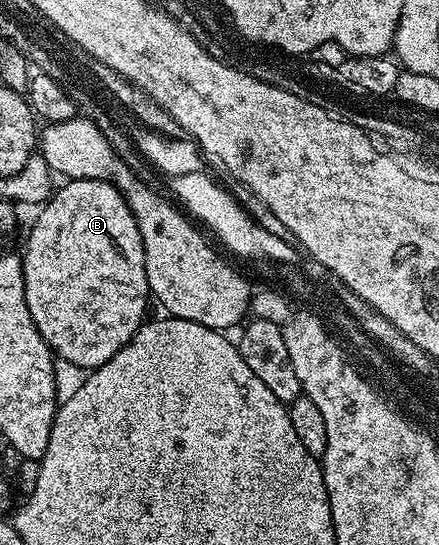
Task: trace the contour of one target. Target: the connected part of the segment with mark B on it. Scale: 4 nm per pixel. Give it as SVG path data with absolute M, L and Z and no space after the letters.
M73 179L62 184L64 187L54 192L46 203L42 204L39 216L27 235L27 248L21 251L23 260L23 276L25 277L25 305L29 305L29 317L33 317L33 325L41 333L41 337L60 360L72 363L75 367L94 369L105 365L105 361L112 359L129 340L135 336L137 329L142 327L147 315L147 274L145 273L145 253L143 252L143 238L137 229L137 221L125 201L125 197L112 183L104 179Z

